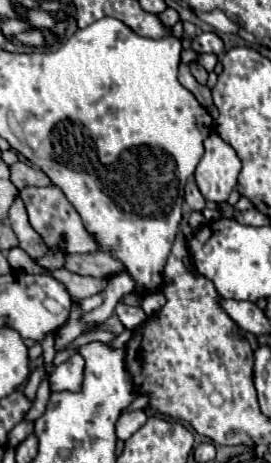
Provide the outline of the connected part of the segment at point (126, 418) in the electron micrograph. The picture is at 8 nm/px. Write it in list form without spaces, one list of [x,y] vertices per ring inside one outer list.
[[[131,411],[131,413],[123,413],[117,421],[117,437],[119,439],[129,439],[143,423],[147,421],[145,411]]]

